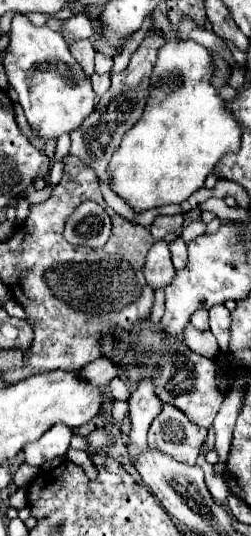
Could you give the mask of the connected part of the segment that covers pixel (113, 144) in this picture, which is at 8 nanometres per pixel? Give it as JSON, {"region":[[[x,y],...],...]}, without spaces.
{"region":[[[160,37],[144,39],[140,43],[140,47],[136,49],[136,53],[132,55],[128,67],[122,73],[112,75],[112,85],[106,91],[106,95],[100,97],[92,115],[88,115],[88,119],[84,119],[84,123],[70,133],[70,137],[72,137],[70,155],[78,157],[90,169],[94,169],[98,179],[106,185],[112,185],[108,163],[110,163],[114,151],[120,147],[122,137],[140,119],[140,115],[144,111],[144,103],[148,99],[148,87],[150,87],[150,73],[152,73],[154,61],[156,61],[156,51],[162,45],[164,45],[164,39],[160,39]]]}

